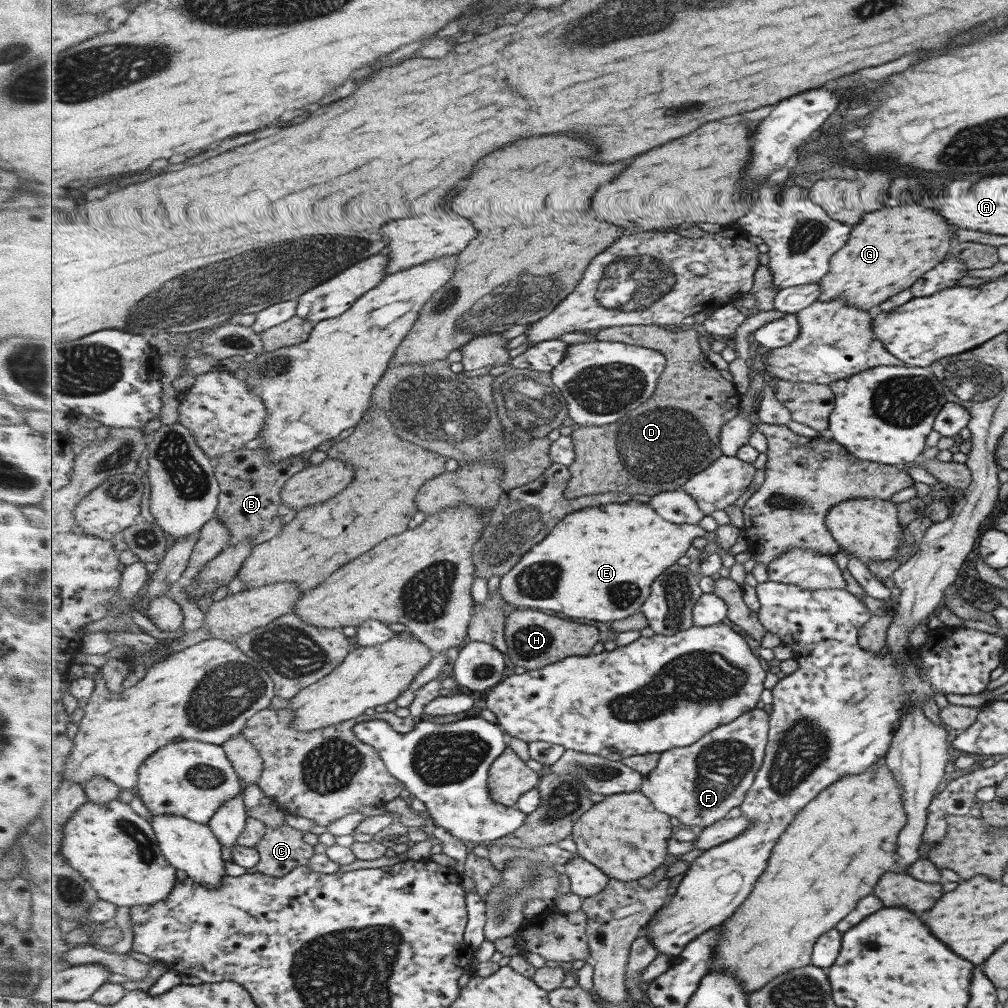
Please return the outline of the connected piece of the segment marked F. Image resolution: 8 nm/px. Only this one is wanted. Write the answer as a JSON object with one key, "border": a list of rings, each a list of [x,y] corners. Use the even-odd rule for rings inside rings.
{"border":[[[760,705],[757,709],[742,714],[736,721],[705,734],[700,741],[691,746],[661,753],[657,768],[645,775],[640,791],[652,800],[657,810],[675,817],[682,826],[707,827],[726,819],[733,808],[743,805],[756,780],[756,774],[764,765],[769,744],[770,718],[771,714],[767,714]]]}

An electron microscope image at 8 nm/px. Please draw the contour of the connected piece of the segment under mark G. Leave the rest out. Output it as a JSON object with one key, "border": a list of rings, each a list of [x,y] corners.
{"border":[[[903,204],[899,208],[881,208],[873,214],[865,214],[865,222],[852,225],[853,232],[845,244],[833,253],[829,272],[818,282],[819,295],[817,302],[829,302],[841,298],[845,306],[853,306],[857,310],[873,311],[875,306],[885,302],[886,298],[908,289],[922,274],[937,266],[941,258],[948,252],[951,230],[943,218],[939,218],[933,210],[925,210],[917,204]]]}

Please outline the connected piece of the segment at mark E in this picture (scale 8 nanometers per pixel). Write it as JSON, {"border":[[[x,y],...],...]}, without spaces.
{"border":[[[629,500],[623,504],[611,506],[593,506],[591,510],[579,510],[568,517],[565,522],[551,532],[545,542],[533,546],[521,562],[515,566],[501,581],[501,594],[504,602],[511,607],[563,612],[571,618],[587,618],[599,622],[614,623],[637,614],[641,606],[649,600],[653,590],[653,582],[673,564],[679,562],[693,546],[695,538],[709,538],[711,535],[698,524],[675,524],[657,514],[650,503]]]}

